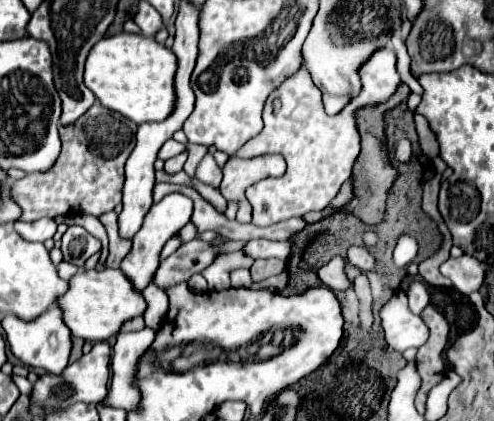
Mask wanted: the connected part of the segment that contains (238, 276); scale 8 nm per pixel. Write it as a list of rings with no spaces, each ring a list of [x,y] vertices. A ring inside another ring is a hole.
[[[237,269],[231,273],[231,285],[233,287],[249,287],[253,281],[249,277],[249,269]]]

